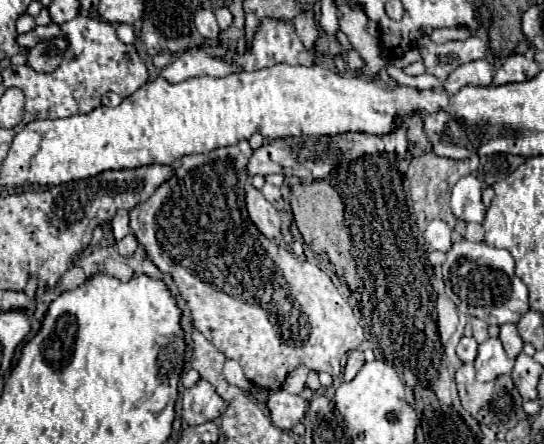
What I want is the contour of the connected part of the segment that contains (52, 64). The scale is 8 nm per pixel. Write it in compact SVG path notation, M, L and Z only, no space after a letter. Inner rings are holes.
M54 38L54 40L40 40L34 48L28 52L28 66L34 70L56 70L62 62L62 56L66 52L66 40Z

